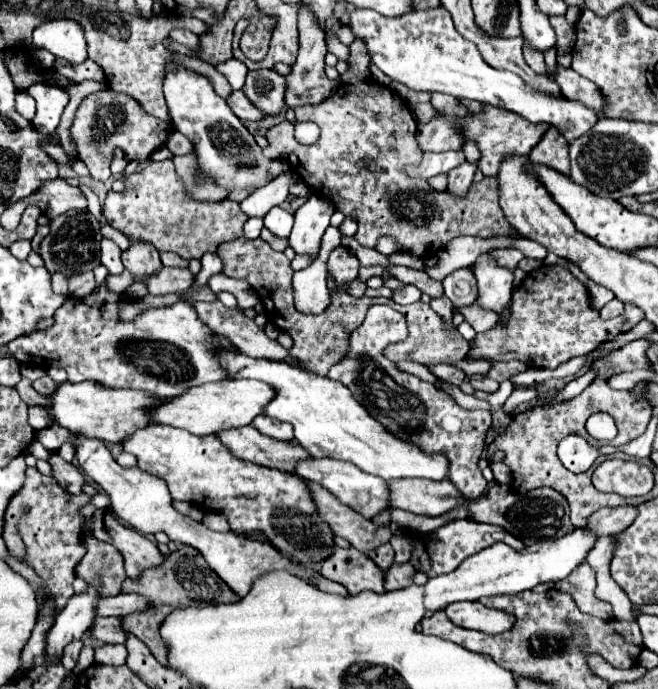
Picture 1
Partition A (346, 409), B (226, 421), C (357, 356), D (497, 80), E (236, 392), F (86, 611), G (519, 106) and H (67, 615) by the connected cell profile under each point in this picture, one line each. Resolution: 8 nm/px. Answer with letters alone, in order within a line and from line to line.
A
B E
C
D G
F H

